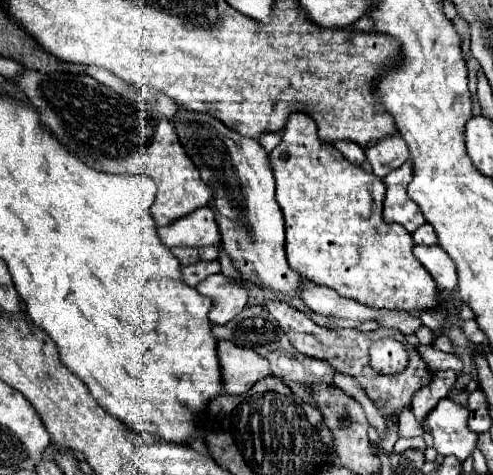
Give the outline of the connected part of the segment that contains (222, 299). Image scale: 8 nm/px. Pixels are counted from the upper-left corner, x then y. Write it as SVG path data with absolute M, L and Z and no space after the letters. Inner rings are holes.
M223 273L209 275L197 285L197 291L213 299L209 321L215 325L229 323L247 305L247 289L239 287L233 279L225 277Z

